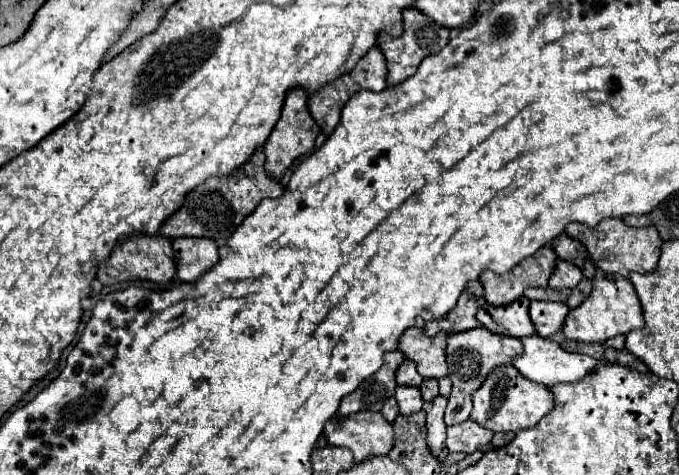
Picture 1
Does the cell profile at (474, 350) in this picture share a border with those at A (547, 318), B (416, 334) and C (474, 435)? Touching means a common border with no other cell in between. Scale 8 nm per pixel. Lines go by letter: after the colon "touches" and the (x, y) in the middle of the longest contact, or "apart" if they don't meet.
A: apart
B: touches (445, 356)
C: touches (458, 423)

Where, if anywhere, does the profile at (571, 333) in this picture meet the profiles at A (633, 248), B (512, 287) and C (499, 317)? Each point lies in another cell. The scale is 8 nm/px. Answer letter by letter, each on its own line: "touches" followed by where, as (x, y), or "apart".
A: touches (612, 273)
B: apart
C: apart

